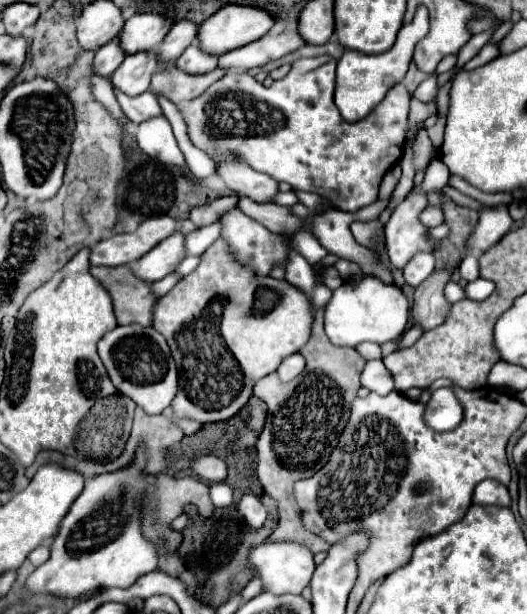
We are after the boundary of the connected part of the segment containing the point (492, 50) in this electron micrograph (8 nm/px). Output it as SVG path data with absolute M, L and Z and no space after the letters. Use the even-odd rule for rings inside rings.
M488 43L488 45L484 45L484 49L482 49L472 61L468 61L468 63L464 65L464 69L476 69L476 67L480 67L480 65L486 65L488 61L496 59L498 55L500 55L498 43Z

